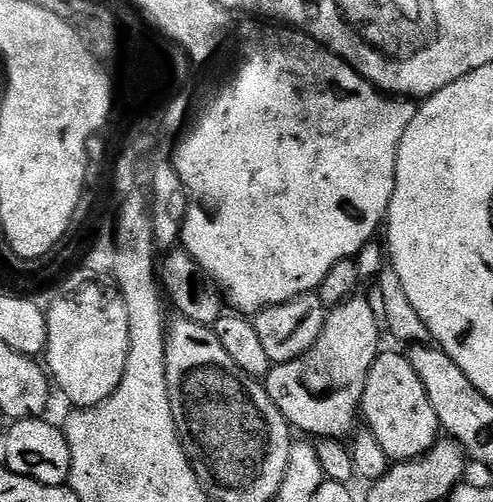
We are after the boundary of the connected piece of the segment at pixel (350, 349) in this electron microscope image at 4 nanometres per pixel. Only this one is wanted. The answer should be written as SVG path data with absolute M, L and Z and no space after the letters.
M367 295L350 296L347 300L340 301L325 315L322 334L318 342L314 342L314 346L306 350L306 354L271 368L268 375L263 377L264 389L268 391L274 406L278 406L278 410L288 419L293 429L300 431L301 428L302 431L309 432L312 435L309 437L312 438L344 440L347 432L351 433L357 427L355 424L356 420L358 424L358 413L364 402L366 378L382 351L380 332L382 325L378 322L378 318L374 318L374 310Z

